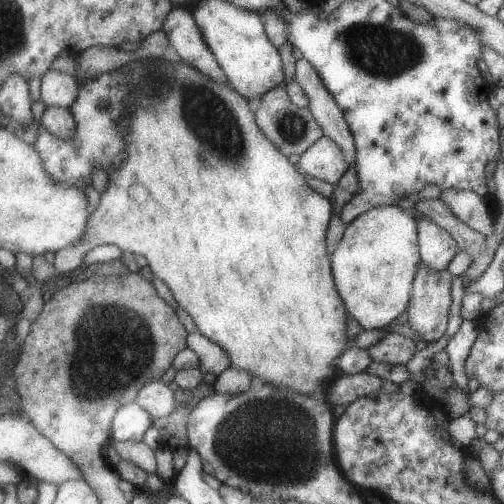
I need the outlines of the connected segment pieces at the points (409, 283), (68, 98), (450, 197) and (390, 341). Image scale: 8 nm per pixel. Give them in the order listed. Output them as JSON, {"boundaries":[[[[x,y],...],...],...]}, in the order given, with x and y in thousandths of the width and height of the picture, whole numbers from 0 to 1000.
{"boundaries":[[[[788,405],[742,411],[692,440],[673,486],[657,504],[659,544],[675,591],[688,619],[726,655],[762,653],[808,615],[833,520],[825,427]]],[[[103,137],[85,151],[85,198],[97,210],[141,214],[159,187],[159,159],[153,149]]],[[[885,375],[875,381],[873,395],[893,413],[897,425],[923,440],[933,452],[976,468],[984,435],[968,413],[968,397],[960,399],[948,383],[931,377]]],[[[778,659],[730,694],[746,718],[808,724],[827,700],[825,681],[813,667]]]]}

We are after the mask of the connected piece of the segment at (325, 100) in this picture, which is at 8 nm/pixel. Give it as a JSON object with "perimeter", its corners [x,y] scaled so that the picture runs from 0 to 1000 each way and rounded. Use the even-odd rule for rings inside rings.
{"perimeter":[[[603,115],[589,119],[585,159],[613,194],[611,214],[639,252],[643,266],[683,300],[690,331],[698,323],[704,329],[704,278],[690,244],[671,204],[611,119]]]}

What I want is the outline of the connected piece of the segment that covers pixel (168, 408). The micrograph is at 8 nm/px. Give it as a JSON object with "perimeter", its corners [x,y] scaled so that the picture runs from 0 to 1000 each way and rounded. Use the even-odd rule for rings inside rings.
{"perimeter":[[[319,756],[286,766],[268,794],[304,831],[333,825],[347,808],[347,778]]]}

